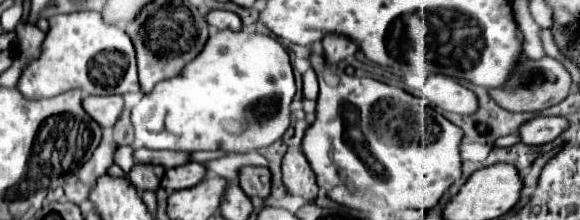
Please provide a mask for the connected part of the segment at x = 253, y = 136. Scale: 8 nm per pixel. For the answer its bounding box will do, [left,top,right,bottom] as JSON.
[131,30,295,152]

